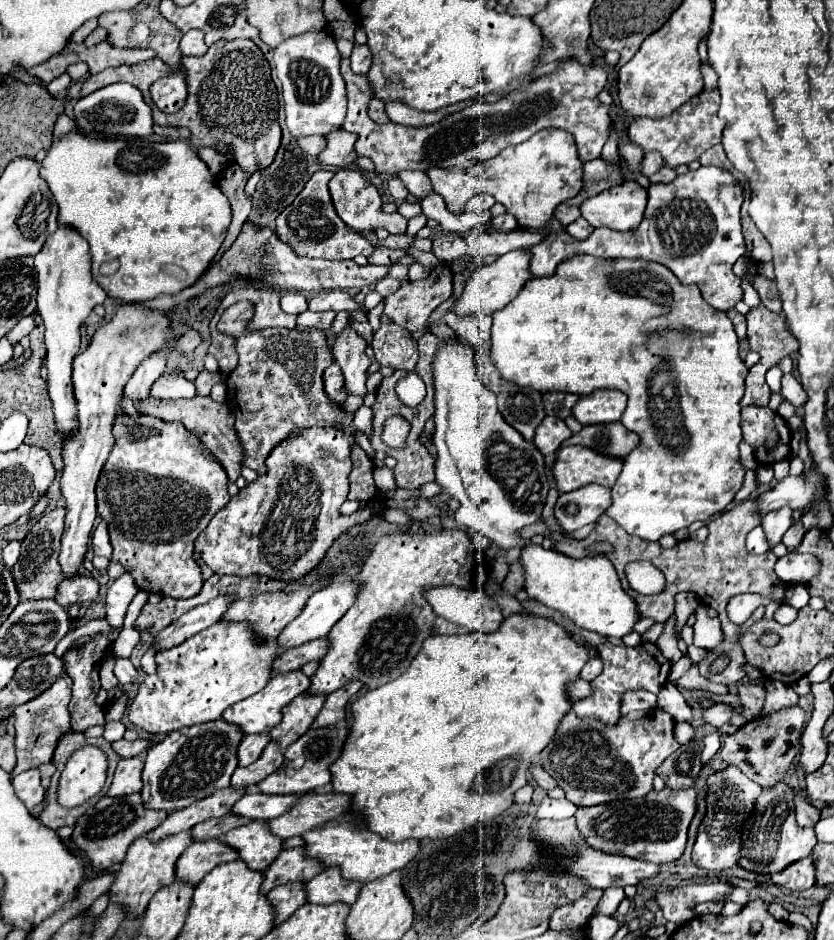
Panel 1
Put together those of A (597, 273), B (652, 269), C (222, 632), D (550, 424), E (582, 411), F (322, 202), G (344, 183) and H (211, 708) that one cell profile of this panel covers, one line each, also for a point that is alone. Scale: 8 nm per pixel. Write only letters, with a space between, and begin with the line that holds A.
A B
C H
D
E
F
G

